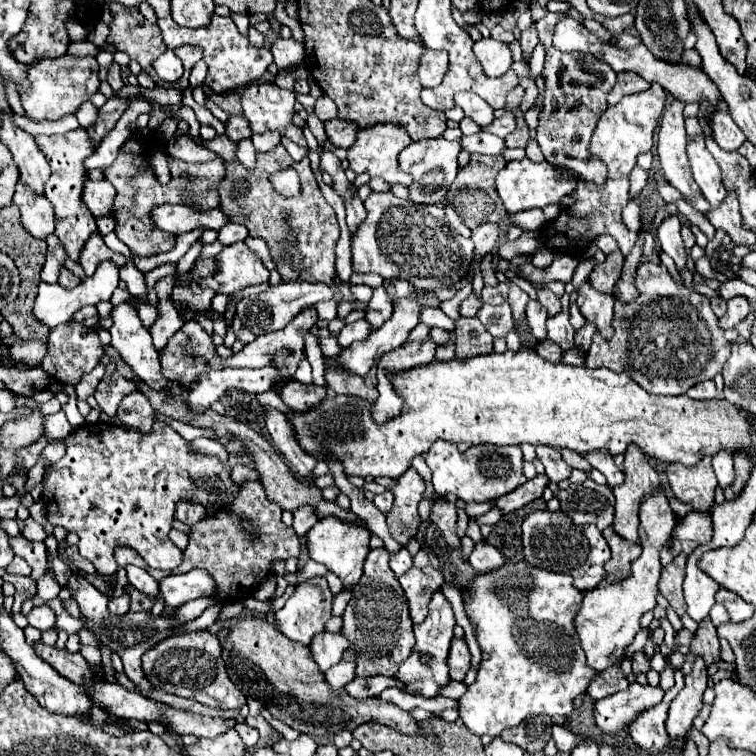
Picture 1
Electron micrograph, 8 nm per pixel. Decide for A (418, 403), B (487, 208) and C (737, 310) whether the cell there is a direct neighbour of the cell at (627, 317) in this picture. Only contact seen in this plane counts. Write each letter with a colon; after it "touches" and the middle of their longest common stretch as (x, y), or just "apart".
A: touches (633, 380)
B: apart
C: touches (719, 325)

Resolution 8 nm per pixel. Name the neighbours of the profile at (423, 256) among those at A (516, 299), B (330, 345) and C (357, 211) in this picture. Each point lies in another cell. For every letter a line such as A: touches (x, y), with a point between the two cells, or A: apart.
A: apart
B: apart
C: touches (363, 219)

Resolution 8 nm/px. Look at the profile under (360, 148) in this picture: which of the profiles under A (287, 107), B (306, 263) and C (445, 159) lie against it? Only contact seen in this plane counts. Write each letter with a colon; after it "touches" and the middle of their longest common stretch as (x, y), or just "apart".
A: apart
B: apart
C: touches (401, 167)

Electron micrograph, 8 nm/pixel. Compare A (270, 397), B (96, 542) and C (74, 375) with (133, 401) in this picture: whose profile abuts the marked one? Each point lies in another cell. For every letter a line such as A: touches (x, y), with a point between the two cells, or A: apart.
A: apart
B: touches (141, 431)
C: apart

